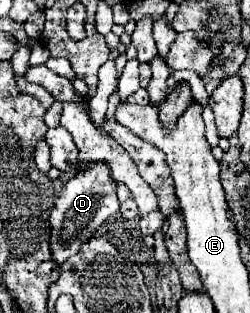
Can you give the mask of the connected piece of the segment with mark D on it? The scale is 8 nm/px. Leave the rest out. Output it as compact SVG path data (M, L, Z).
M93 163L85 173L77 173L73 179L69 179L59 199L55 201L55 207L49 217L51 223L49 247L55 263L61 267L61 263L65 263L67 257L75 255L81 249L81 245L87 243L95 235L95 231L117 211L119 201L105 163Z

